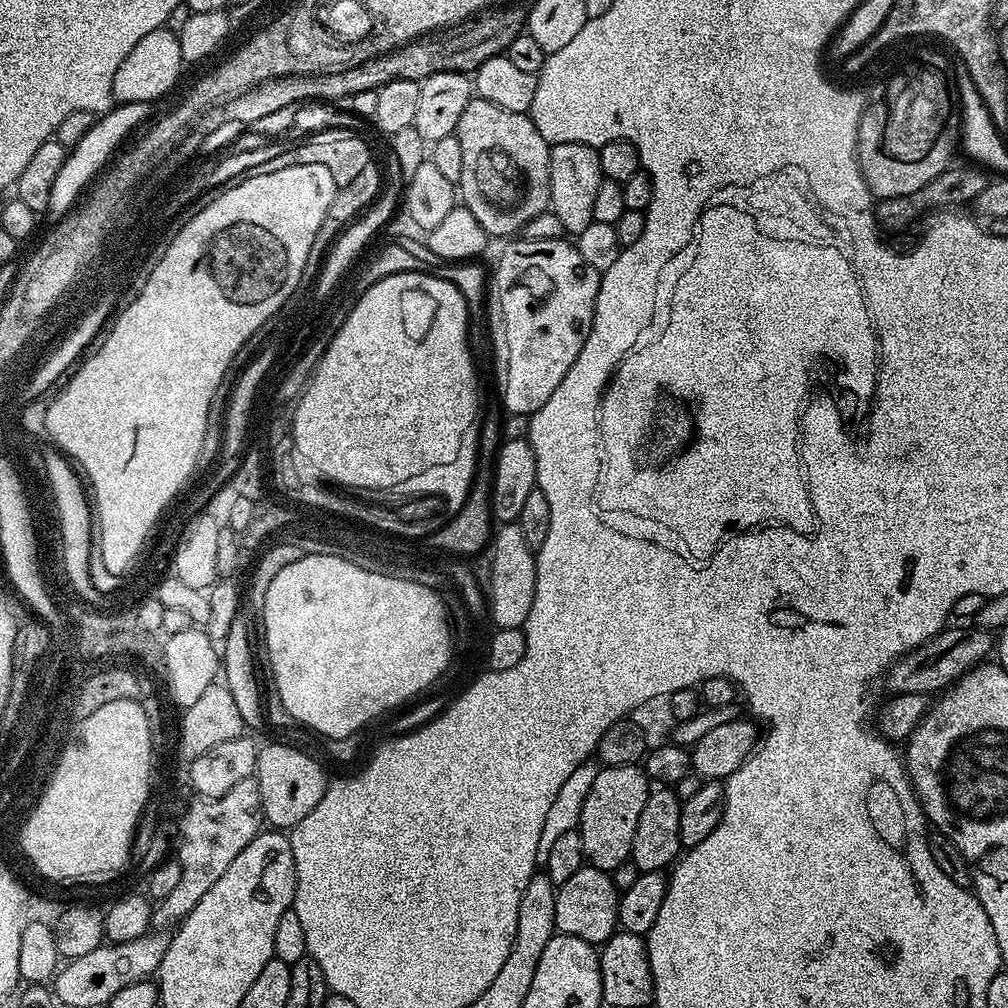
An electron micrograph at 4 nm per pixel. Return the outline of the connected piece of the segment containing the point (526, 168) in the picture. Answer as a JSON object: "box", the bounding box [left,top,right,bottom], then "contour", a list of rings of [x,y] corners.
{"box":[455,98,550,237],"contour":[[[474,98],[466,106],[466,110],[462,110],[462,118],[458,118],[458,126],[455,133],[459,144],[462,145],[462,178],[458,185],[458,196],[462,201],[463,207],[470,210],[470,214],[474,214],[474,218],[478,218],[478,223],[482,225],[482,230],[486,230],[489,237],[496,236],[512,236],[515,237],[522,229],[525,228],[534,218],[538,218],[538,214],[549,211],[550,208],[550,158],[548,157],[550,145],[544,141],[542,134],[538,134],[538,126],[534,126],[531,115],[527,112],[511,112],[510,110],[502,110],[502,106],[494,106],[494,102],[486,102],[485,100]]]}

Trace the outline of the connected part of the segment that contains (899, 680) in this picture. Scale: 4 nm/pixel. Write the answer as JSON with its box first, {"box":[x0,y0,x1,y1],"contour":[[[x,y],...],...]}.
{"box":[886,626,994,696],"contour":[[[975,626],[952,627],[945,627],[937,636],[931,636],[926,643],[920,644],[912,652],[907,652],[888,667],[886,681],[888,680],[889,693],[924,696],[933,694],[932,692],[943,693],[973,668],[979,668],[989,659],[994,648],[993,633]]]}

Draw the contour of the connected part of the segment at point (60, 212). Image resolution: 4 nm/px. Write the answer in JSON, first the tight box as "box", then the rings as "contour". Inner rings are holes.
{"box":[46,103,154,224],"contour":[[[128,103],[109,109],[97,119],[95,126],[90,128],[81,142],[78,142],[78,146],[69,151],[66,162],[63,163],[54,180],[46,213],[49,223],[53,224],[63,220],[70,213],[79,201],[81,194],[110,162],[108,160],[116,148],[140,122],[151,116],[152,110],[154,110],[153,103]]]}

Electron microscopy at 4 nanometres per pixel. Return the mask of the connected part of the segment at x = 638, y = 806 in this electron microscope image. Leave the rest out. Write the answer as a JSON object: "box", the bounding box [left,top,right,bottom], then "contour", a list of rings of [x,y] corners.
{"box":[578,766,650,873],"contour":[[[604,766],[594,778],[589,793],[582,806],[578,831],[584,847],[584,859],[591,867],[601,868],[612,873],[614,869],[629,863],[634,842],[634,830],[638,830],[638,817],[650,791],[650,781],[644,774],[643,767]]]}

